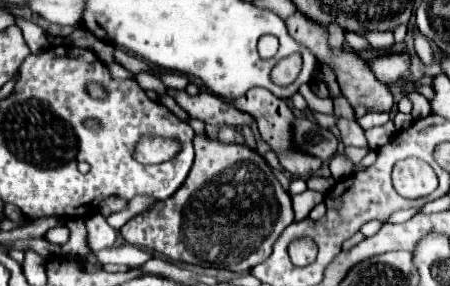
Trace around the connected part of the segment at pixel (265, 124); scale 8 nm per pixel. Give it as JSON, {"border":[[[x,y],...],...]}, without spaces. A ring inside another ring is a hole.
{"border":[[[251,88],[245,96],[237,98],[233,104],[235,104],[235,108],[239,108],[241,112],[247,112],[247,114],[251,114],[251,116],[257,120],[261,136],[267,140],[267,144],[271,146],[271,150],[277,154],[279,164],[281,164],[287,172],[297,174],[299,178],[307,178],[305,174],[311,176],[313,172],[317,172],[317,170],[321,168],[321,160],[319,160],[319,158],[313,158],[311,154],[301,154],[299,150],[295,150],[295,146],[293,146],[293,134],[291,134],[291,126],[293,126],[293,116],[295,116],[295,114],[293,114],[293,110],[289,108],[289,104],[287,104],[285,100],[273,96],[273,94],[271,94],[269,90],[265,90],[265,88]]]}

